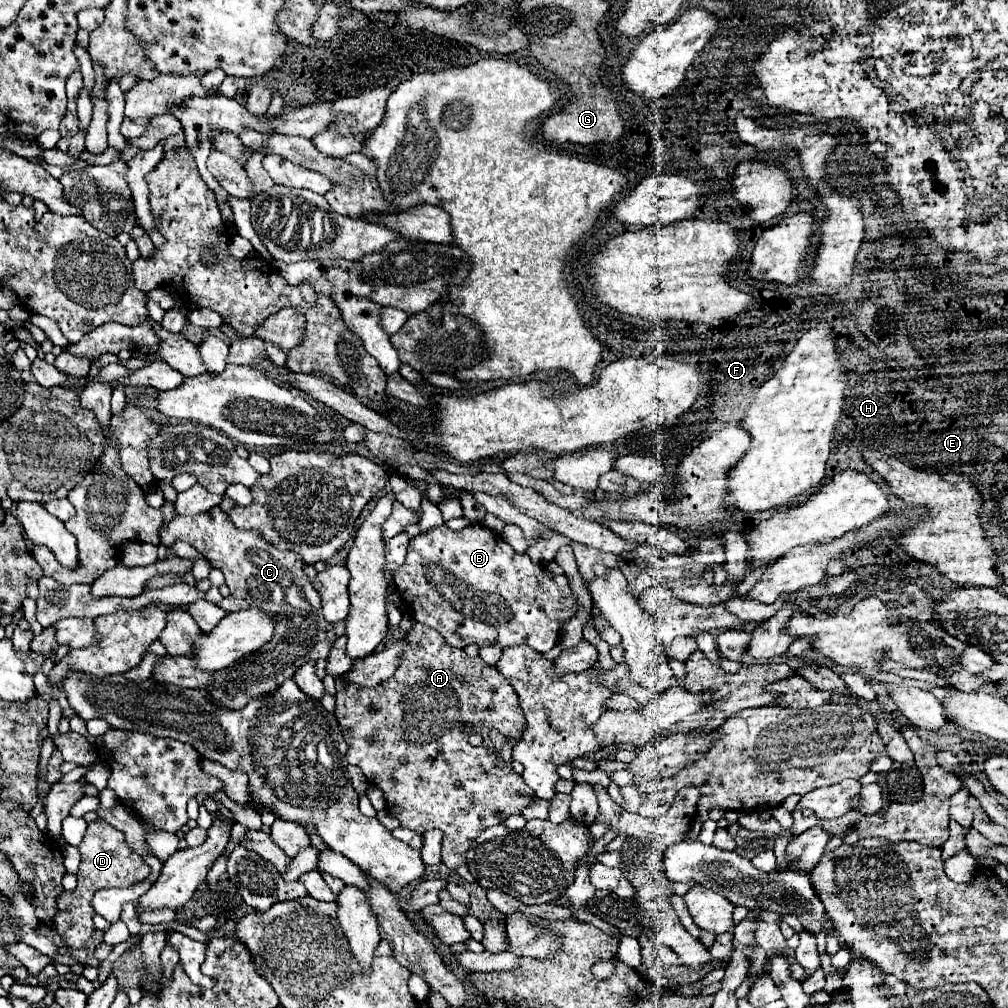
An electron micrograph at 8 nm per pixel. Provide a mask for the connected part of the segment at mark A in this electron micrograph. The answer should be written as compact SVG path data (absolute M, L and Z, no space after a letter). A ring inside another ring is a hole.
M414 622L412 630L406 634L404 640L408 642L408 646L406 646L406 650L400 654L400 664L398 664L394 676L388 678L388 680L384 680L378 688L356 688L356 686L352 686L352 684L346 684L340 676L336 678L336 690L338 690L338 692L336 692L336 710L334 710L334 716L336 716L338 724L340 724L340 730L342 730L344 740L346 740L346 744L348 744L348 752L346 752L348 764L358 766L370 784L380 786L380 788L384 790L386 806L388 806L388 810L392 810L390 814L394 814L394 816L400 820L400 826L410 828L410 830L414 830L414 832L426 832L426 830L432 830L432 828L442 830L442 832L444 832L444 838L442 838L442 862L444 862L450 870L454 870L456 866L466 864L466 862L464 862L464 854L466 854L466 850L468 850L468 844L472 844L472 840L474 840L482 830L486 830L486 828L490 828L490 826L494 826L494 824L502 824L502 822L504 822L508 816L512 816L512 814L520 814L520 810L526 808L528 804L532 804L534 798L536 798L536 796L532 794L532 790L528 790L528 784L524 782L524 778L522 778L520 774L516 774L514 768L512 768L512 746L522 738L522 734L524 734L524 730L526 730L526 718L524 718L524 712L520 710L516 692L512 690L512 686L508 684L508 680L496 670L496 666L486 664L486 662L480 660L478 656L476 656L476 658L470 658L470 656L468 656L464 650L460 650L460 648L450 648L450 646L444 642L444 638L440 638L440 634L436 634L436 630L432 630L432 628L424 626L424 624L418 624L418 622ZM490 730L498 730L500 734L504 734L504 736L508 738L506 744L504 744L504 750L502 750L502 754L500 754L502 760L506 762L506 766L502 766L502 768L494 766L494 758L496 758L496 756L494 756L494 754L488 754L488 748L484 748L484 746L482 746L482 748L474 748L474 746L470 746L470 742L468 742L468 736L470 736L470 734L478 732L478 734L482 734L482 736L488 736Z

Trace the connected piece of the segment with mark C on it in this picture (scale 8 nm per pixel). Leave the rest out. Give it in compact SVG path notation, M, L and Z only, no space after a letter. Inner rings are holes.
M214 506L210 512L196 516L176 516L168 528L160 532L162 542L170 548L176 540L184 540L200 554L212 560L214 568L226 576L226 586L234 598L244 598L252 608L260 608L274 620L274 636L260 650L240 658L234 666L212 674L212 682L204 688L216 706L242 710L252 698L264 698L282 686L280 682L312 660L328 658L328 650L336 640L334 626L324 620L320 596L304 574L304 562L296 552L278 550L266 544L258 532L238 530L226 512Z

